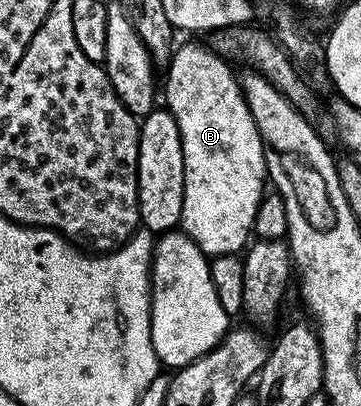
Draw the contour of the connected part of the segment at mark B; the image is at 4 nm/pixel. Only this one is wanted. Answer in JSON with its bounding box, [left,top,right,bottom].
[164,44,268,259]

